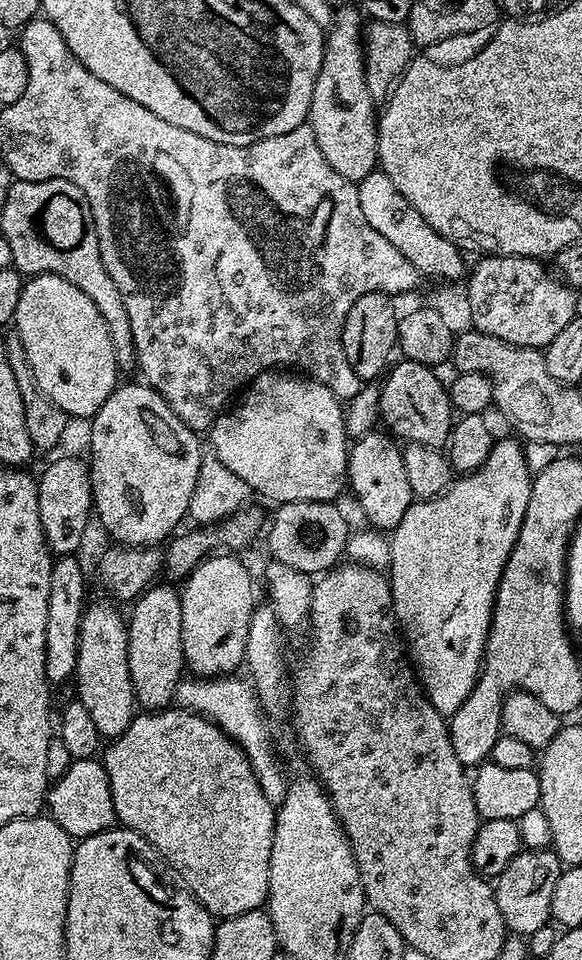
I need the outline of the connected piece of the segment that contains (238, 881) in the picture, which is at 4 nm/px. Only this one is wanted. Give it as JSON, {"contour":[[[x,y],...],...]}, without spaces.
{"contour":[[[172,706],[167,710],[148,710],[143,714],[133,716],[130,726],[120,736],[111,741],[112,744],[103,749],[102,763],[106,774],[110,778],[110,788],[114,798],[116,818],[123,827],[130,828],[140,836],[147,838],[160,857],[164,859],[176,871],[180,883],[196,897],[203,908],[213,918],[227,918],[254,912],[265,907],[268,899],[268,879],[270,878],[270,850],[274,842],[274,830],[276,829],[276,808],[266,798],[256,772],[252,764],[236,741],[230,739],[223,730],[209,720],[207,716],[201,716],[199,712],[190,712],[180,706]]]}

